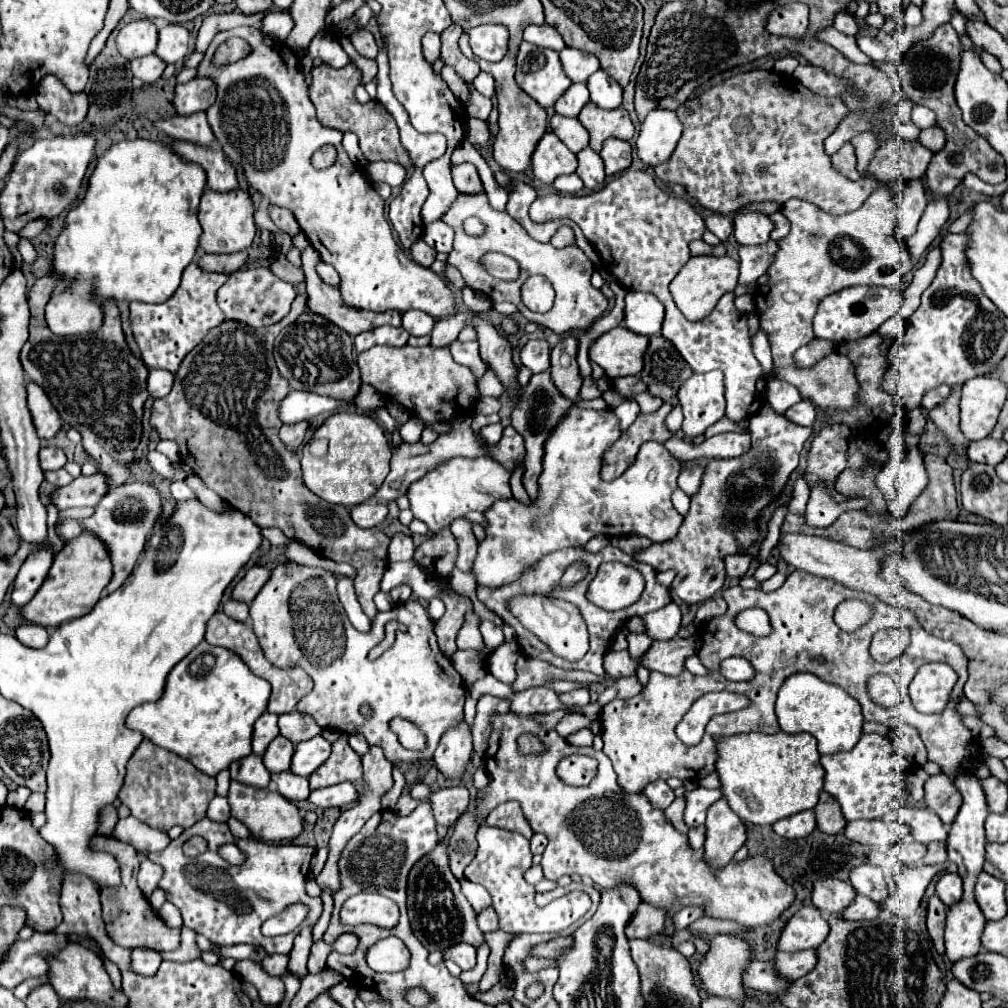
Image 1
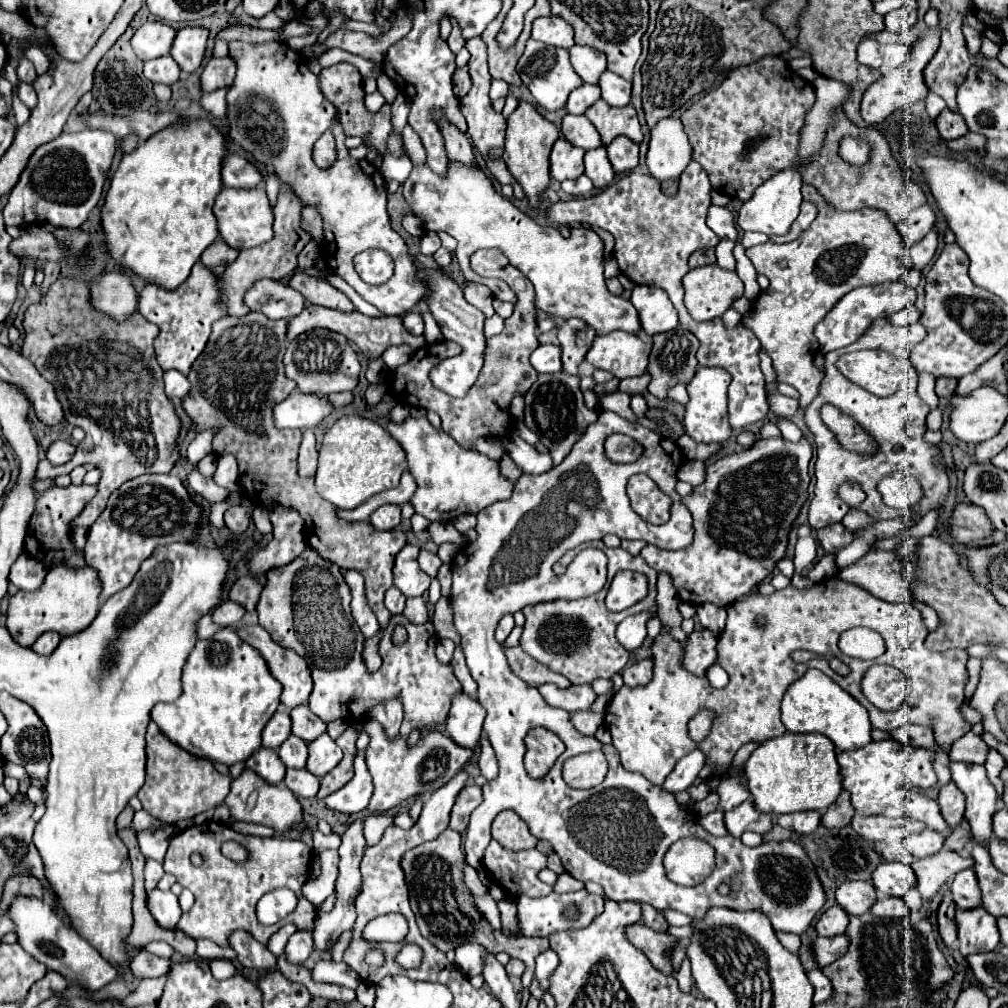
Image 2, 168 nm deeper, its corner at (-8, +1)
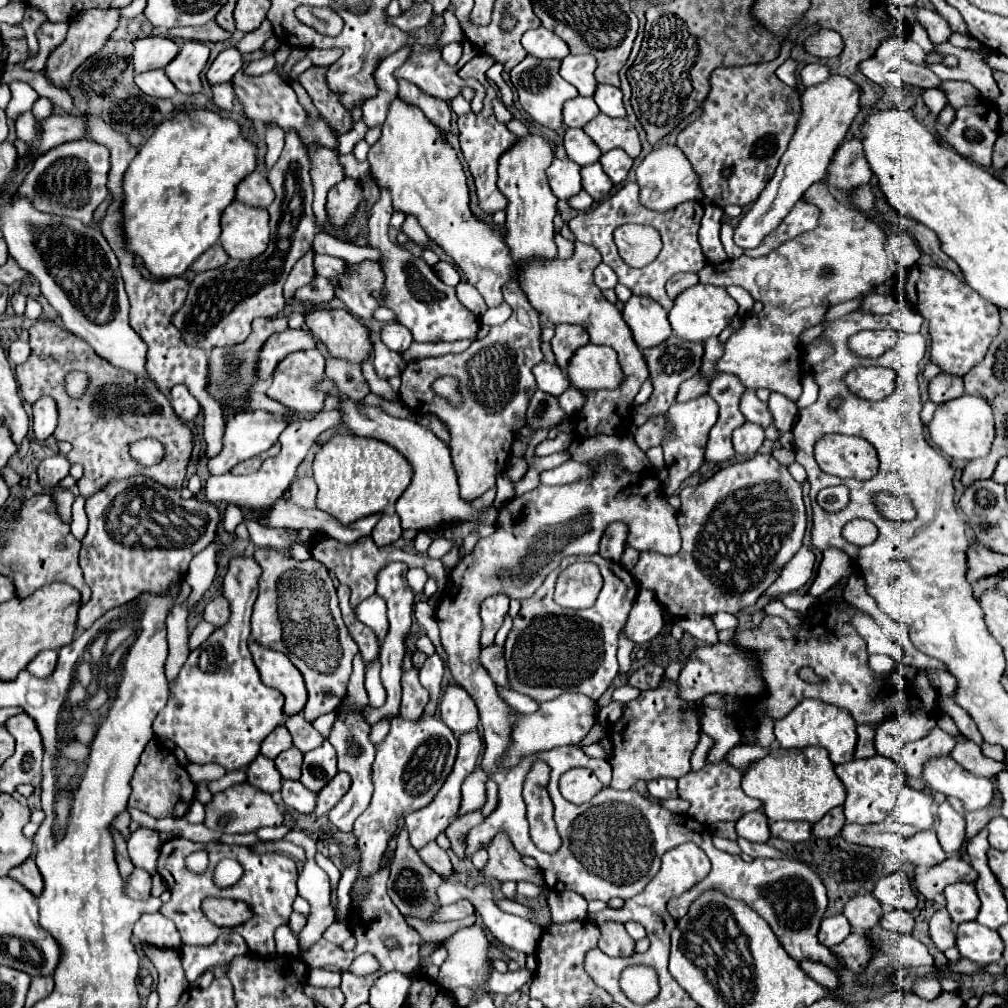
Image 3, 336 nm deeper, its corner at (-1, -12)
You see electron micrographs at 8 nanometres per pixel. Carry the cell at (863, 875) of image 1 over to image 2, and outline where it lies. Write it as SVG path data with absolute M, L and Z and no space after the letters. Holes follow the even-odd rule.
M892 861L878 865L872 875L872 881L876 891L880 891L882 895L906 897L906 893L916 885L916 875L912 867Z

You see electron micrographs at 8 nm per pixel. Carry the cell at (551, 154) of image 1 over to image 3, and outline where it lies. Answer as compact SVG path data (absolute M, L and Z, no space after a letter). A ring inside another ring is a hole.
M569 158L553 160L553 164L547 168L549 186L559 200L567 200L581 190L579 170L581 170L581 166Z

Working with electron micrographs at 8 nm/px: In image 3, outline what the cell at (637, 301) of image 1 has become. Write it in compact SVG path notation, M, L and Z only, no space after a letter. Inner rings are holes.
M631 296L623 308L623 320L629 324L641 350L657 346L671 336L667 312L651 298Z

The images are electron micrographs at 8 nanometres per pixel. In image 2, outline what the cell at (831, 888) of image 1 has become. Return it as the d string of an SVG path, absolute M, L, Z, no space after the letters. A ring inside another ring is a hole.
M846 881L836 891L836 903L842 905L842 909L848 915L862 915L866 913L878 899L878 893L874 895L874 885L864 881Z

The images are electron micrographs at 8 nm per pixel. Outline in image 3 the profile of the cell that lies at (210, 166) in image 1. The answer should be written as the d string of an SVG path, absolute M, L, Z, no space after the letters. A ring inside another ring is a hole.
M251 172L251 176L245 176L239 182L235 192L237 192L235 194L237 202L249 204L249 206L259 206L259 208L267 208L275 198L273 188L269 186L267 178L261 172Z

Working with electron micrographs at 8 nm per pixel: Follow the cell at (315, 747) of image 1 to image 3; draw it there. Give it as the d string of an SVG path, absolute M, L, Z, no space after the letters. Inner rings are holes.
M325 740L319 748L305 754L303 760L303 776L301 782L313 790L319 792L335 774L337 774L337 756L333 746Z

